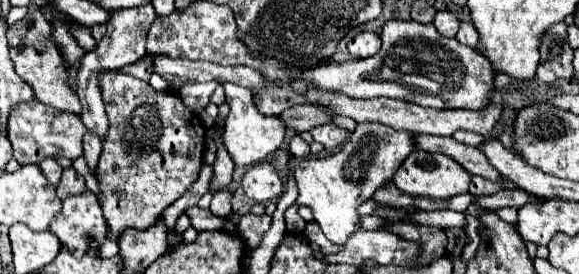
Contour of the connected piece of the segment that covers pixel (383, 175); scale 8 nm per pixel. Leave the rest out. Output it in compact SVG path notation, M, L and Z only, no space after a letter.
M359 124L341 152L327 158L305 158L297 168L293 168L293 178L299 188L297 204L309 206L323 234L331 242L343 244L347 236L359 230L357 206L369 200L377 188L391 180L413 150L413 134L409 132L395 132L381 124Z

